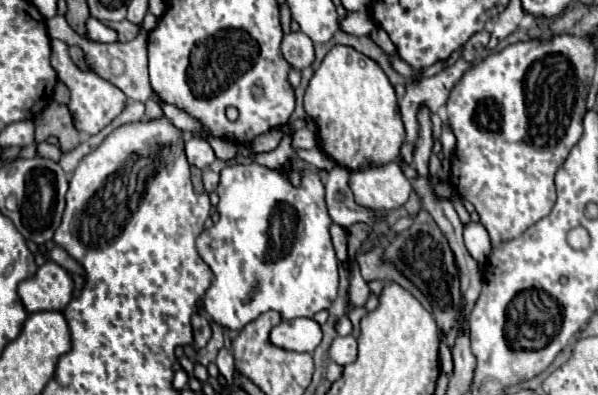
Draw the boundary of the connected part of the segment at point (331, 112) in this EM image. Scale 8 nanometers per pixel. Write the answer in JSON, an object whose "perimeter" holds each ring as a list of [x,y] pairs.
{"perimeter":[[[345,44],[333,46],[305,92],[305,110],[319,126],[323,152],[347,170],[359,170],[369,164],[381,166],[397,160],[405,140],[393,84],[375,60],[365,58],[365,66],[361,66],[359,60],[361,54],[355,48]]]}

